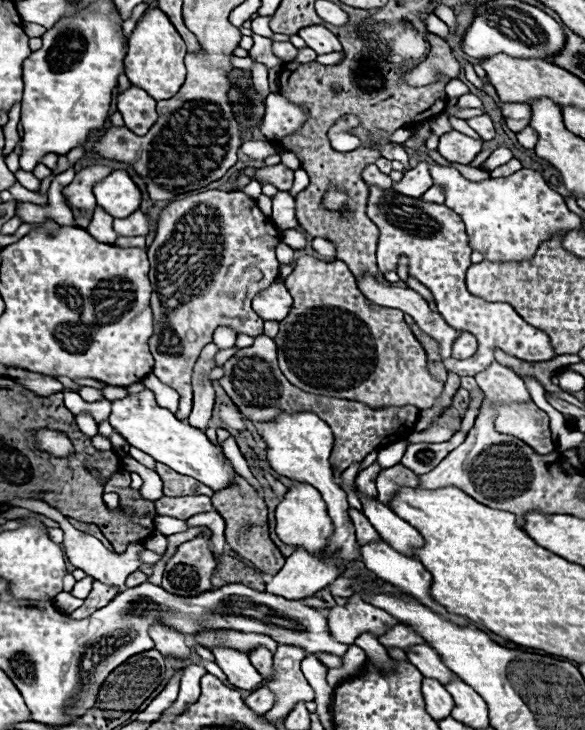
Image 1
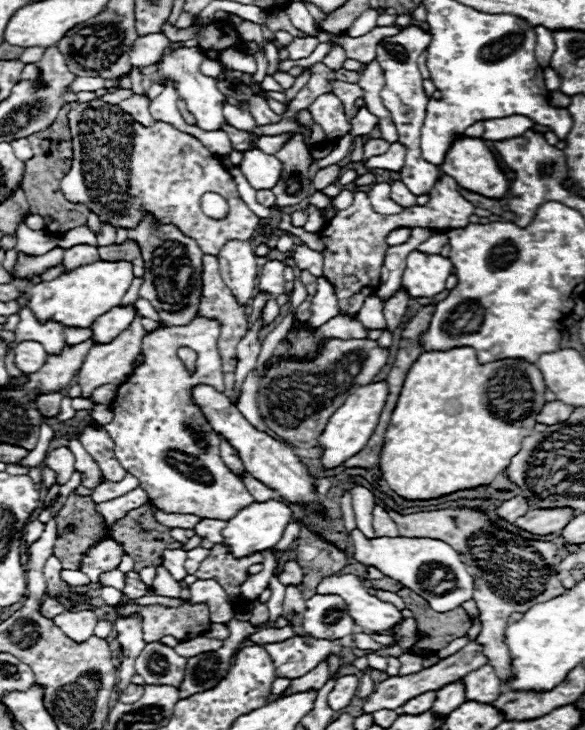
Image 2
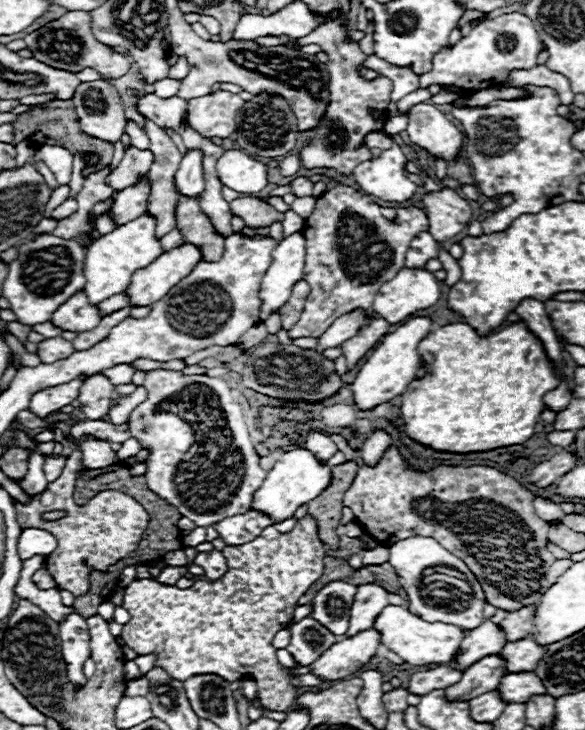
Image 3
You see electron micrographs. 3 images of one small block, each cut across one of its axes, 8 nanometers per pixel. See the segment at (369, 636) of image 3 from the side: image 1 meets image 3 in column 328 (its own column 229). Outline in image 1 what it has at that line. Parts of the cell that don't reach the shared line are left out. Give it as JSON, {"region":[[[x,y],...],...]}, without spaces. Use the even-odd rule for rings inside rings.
{"region":[[[224,646],[212,648],[212,654],[216,658],[216,664],[228,676],[230,684],[234,684],[240,690],[252,690],[252,692],[260,686],[262,676],[250,664],[248,654],[238,652],[234,648],[224,648]]]}

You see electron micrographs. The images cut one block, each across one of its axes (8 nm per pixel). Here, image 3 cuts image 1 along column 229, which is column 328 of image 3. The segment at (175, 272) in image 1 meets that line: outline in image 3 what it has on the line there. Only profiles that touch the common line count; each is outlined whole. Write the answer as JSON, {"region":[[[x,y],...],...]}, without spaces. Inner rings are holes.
{"region":[[[336,186],[328,192],[324,192],[320,198],[316,198],[316,208],[304,224],[306,268],[304,268],[302,280],[308,282],[310,294],[304,302],[300,320],[288,330],[288,334],[292,338],[300,338],[300,336],[318,338],[328,330],[328,326],[336,318],[340,318],[356,308],[360,308],[368,316],[372,316],[372,302],[374,302],[376,292],[380,290],[380,286],[384,282],[392,280],[392,276],[396,276],[400,272],[400,268],[404,268],[404,256],[406,256],[406,250],[410,248],[410,242],[414,240],[414,236],[418,232],[426,232],[426,230],[428,230],[428,222],[426,222],[426,216],[422,210],[400,208],[396,222],[390,222],[388,218],[384,218],[380,214],[380,206],[374,200],[370,200],[368,194],[354,190],[350,186]]]}

